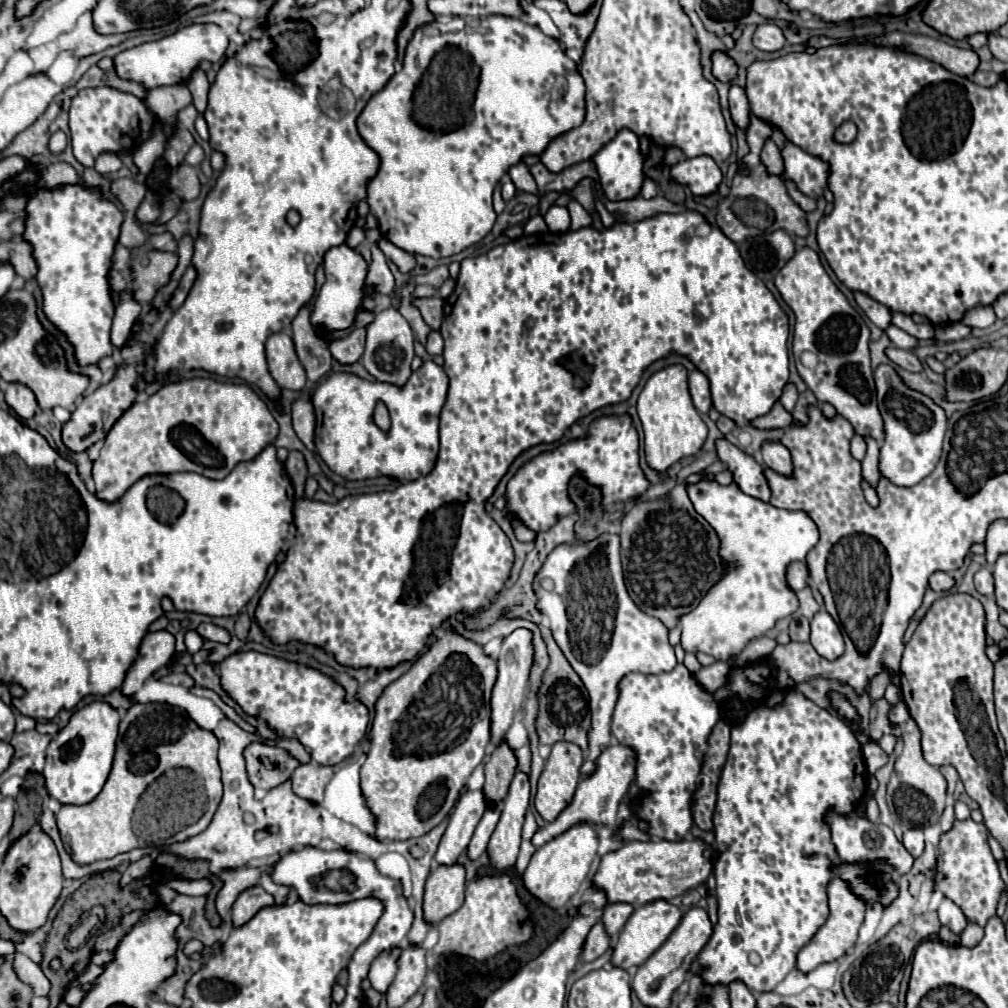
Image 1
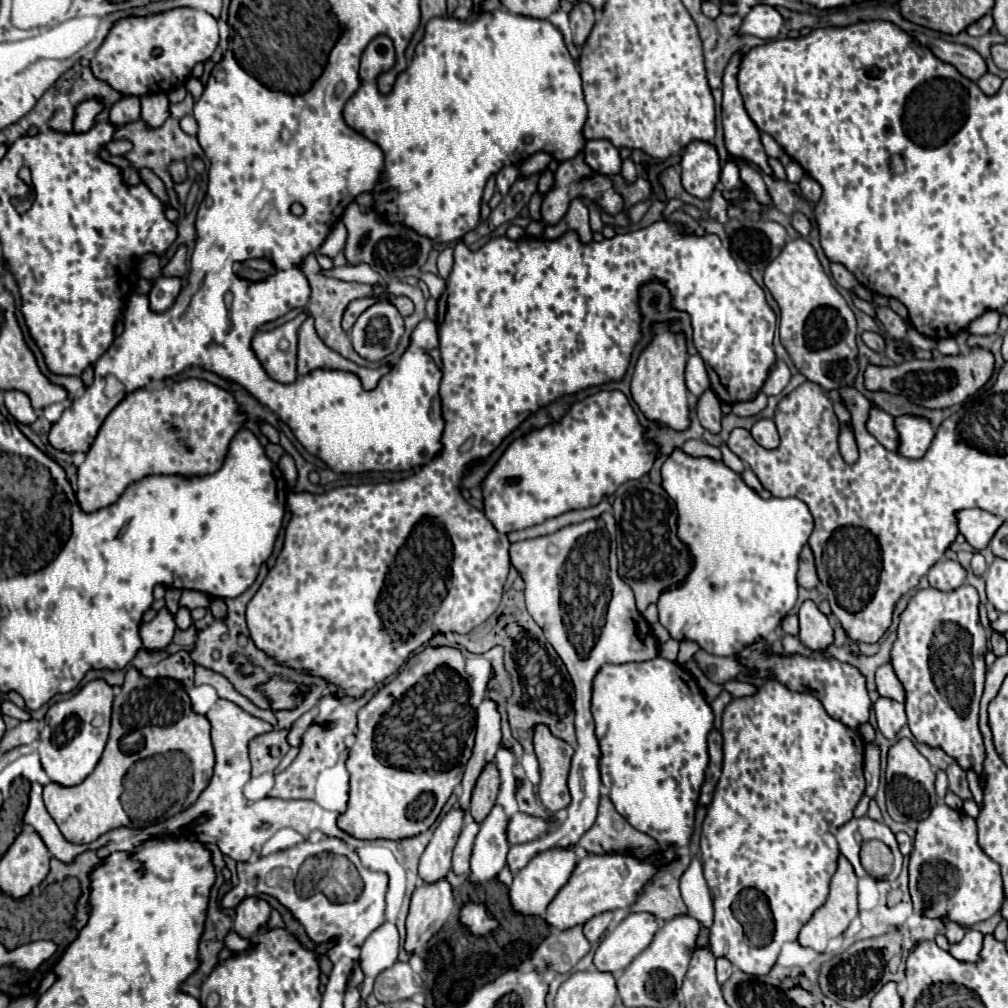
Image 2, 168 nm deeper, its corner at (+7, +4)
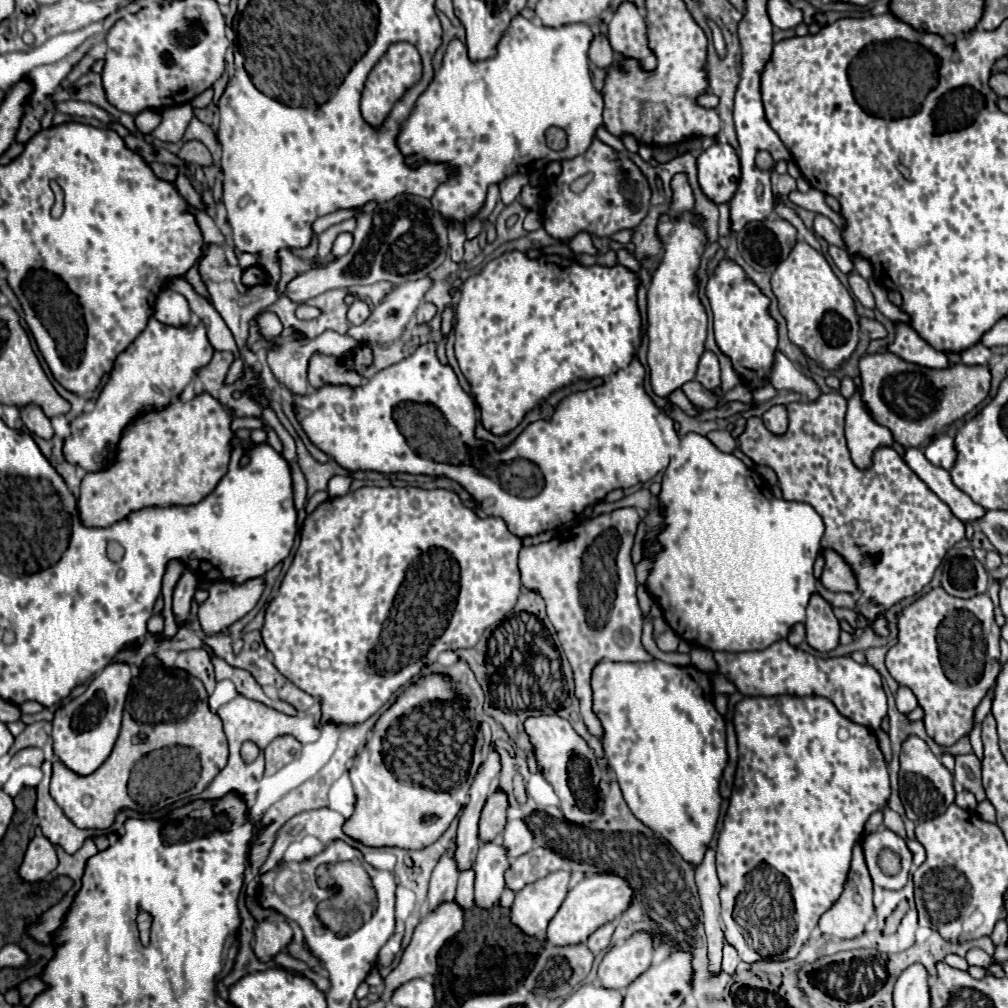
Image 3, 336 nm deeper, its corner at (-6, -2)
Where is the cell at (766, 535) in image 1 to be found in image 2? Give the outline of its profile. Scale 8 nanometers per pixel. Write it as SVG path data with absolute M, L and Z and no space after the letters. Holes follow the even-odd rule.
M675 448L661 466L661 486L677 506L677 534L687 542L695 566L687 582L663 590L659 596L659 622L675 640L693 640L715 656L737 654L743 646L769 636L797 602L797 568L801 548L813 532L813 516L799 498L761 498L751 490L741 474L733 472L723 460L689 456Z

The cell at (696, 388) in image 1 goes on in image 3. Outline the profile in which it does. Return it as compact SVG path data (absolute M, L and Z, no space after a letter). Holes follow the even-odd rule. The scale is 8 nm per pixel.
M704 352L698 364L696 380L706 388L706 390L716 390L720 386L720 366L718 358L712 352Z

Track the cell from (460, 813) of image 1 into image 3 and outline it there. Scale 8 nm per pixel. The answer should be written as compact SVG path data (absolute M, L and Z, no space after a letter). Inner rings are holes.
M452 846L450 852L446 852L430 878L430 890L428 890L428 900L430 900L430 910L434 910L438 904L452 900L456 894L456 882L458 882L458 864L454 860L454 850L456 846Z

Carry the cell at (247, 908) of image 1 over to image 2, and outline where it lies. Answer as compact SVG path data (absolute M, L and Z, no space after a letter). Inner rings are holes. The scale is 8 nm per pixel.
M245 898L237 906L237 916L233 920L233 930L241 938L251 938L259 928L263 928L269 922L271 908L265 900L259 898Z

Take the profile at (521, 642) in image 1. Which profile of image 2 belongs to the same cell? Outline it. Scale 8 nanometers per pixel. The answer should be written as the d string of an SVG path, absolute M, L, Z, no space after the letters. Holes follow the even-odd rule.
M483 700L479 710L477 710L477 736L475 736L473 756L469 758L469 762L465 766L465 774L463 774L463 782L461 782L463 792L461 792L459 802L457 802L457 806L465 814L469 810L471 792L473 792L473 786L475 786L481 770L495 758L495 752L501 746L499 722L501 722L501 716L497 712L495 702Z

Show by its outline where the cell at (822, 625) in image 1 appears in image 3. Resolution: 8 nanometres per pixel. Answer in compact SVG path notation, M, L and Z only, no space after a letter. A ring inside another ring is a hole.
M818 594L812 596L806 608L806 642L818 652L830 652L838 646L840 626L832 606Z

